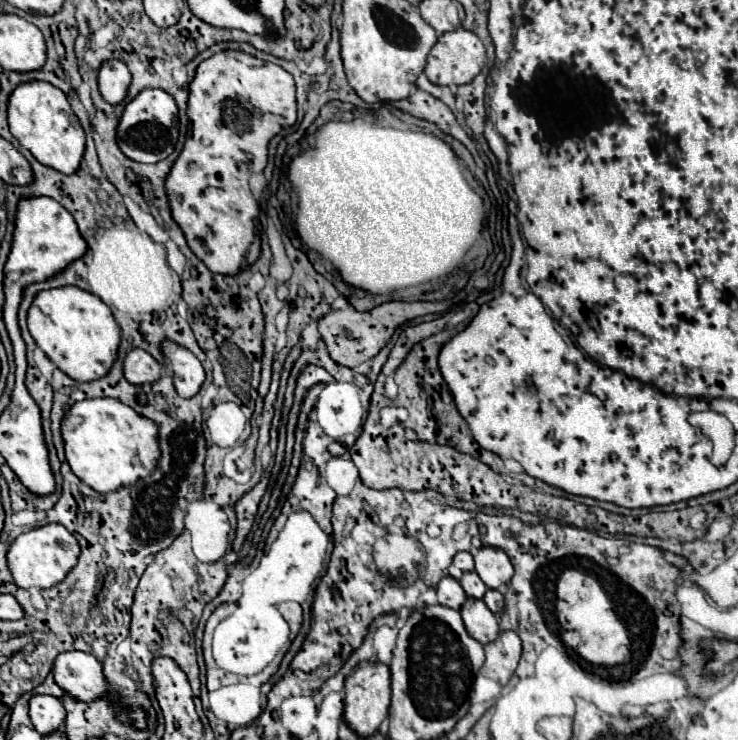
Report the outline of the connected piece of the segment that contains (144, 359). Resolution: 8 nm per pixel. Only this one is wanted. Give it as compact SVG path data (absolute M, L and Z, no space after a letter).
M133 348L123 362L123 370L131 384L153 384L161 378L163 366L149 352Z

